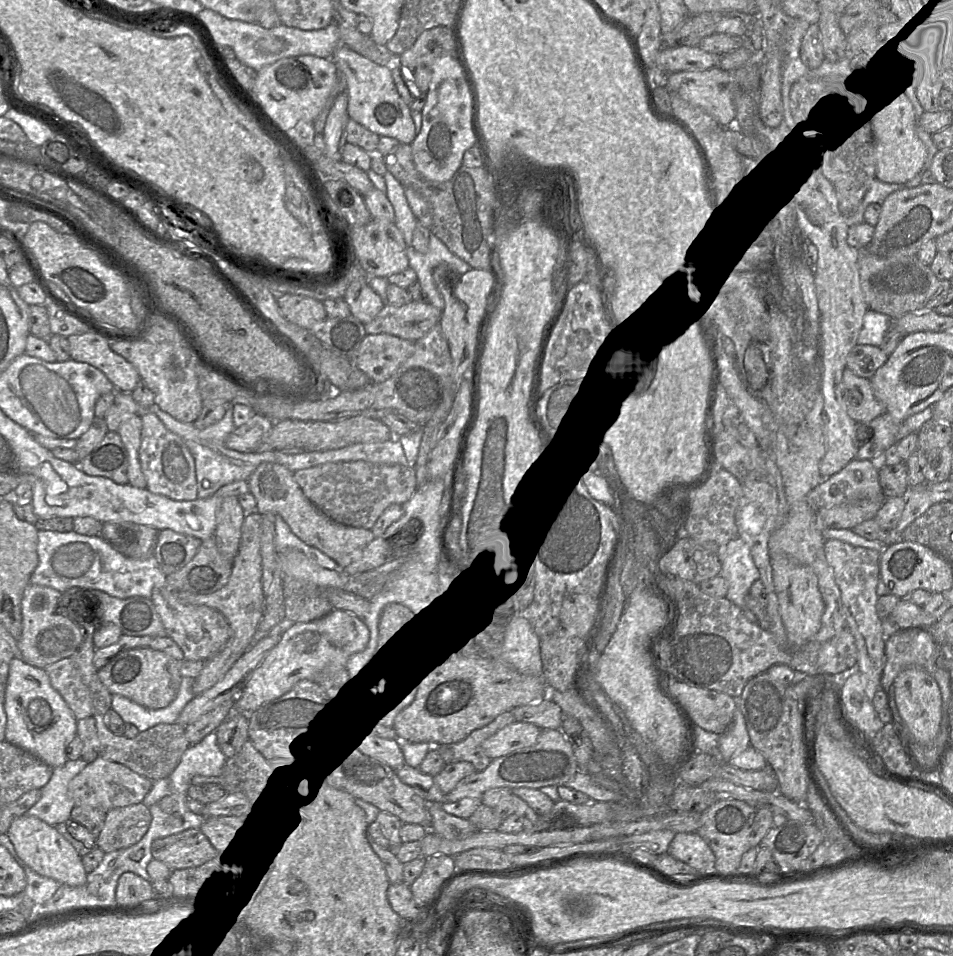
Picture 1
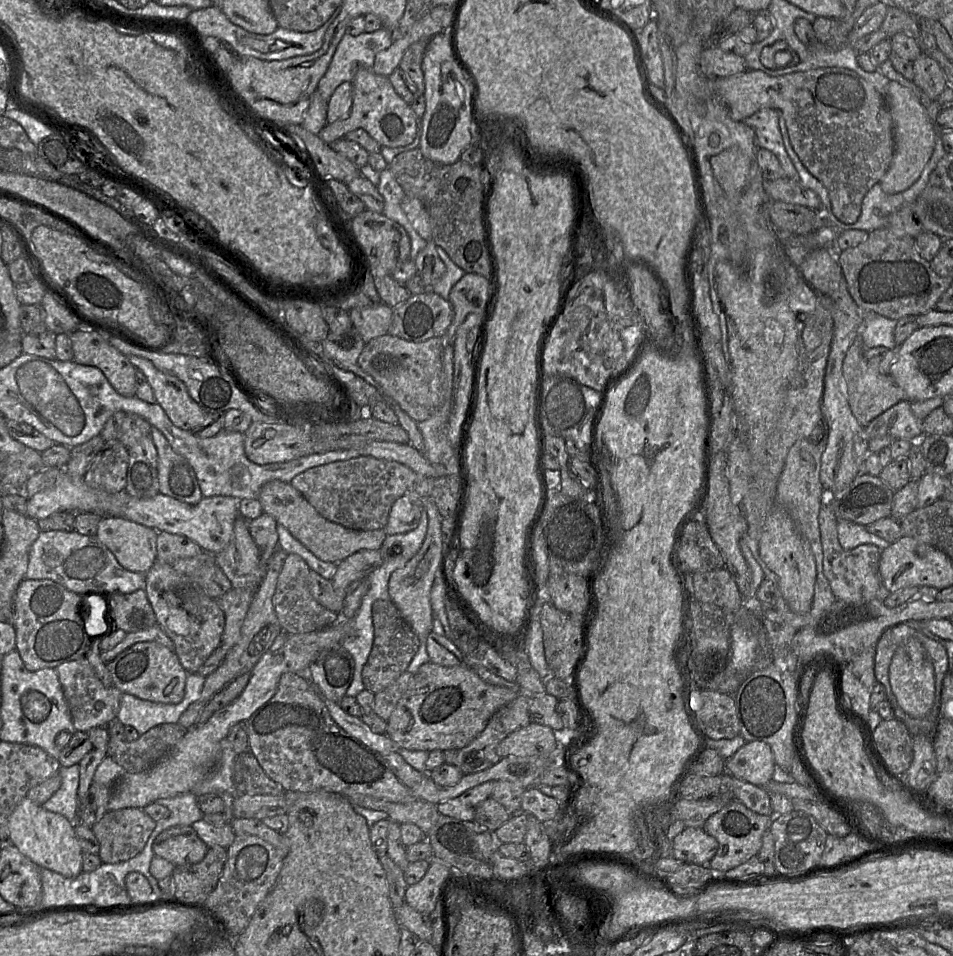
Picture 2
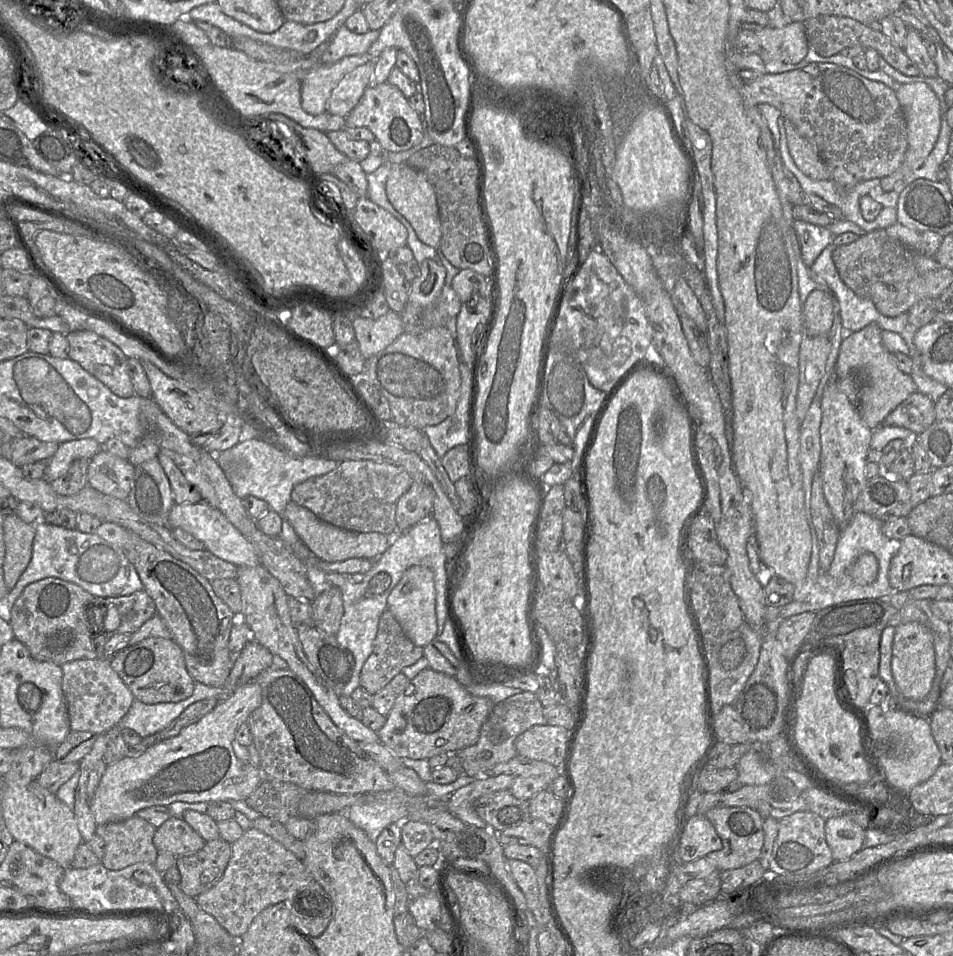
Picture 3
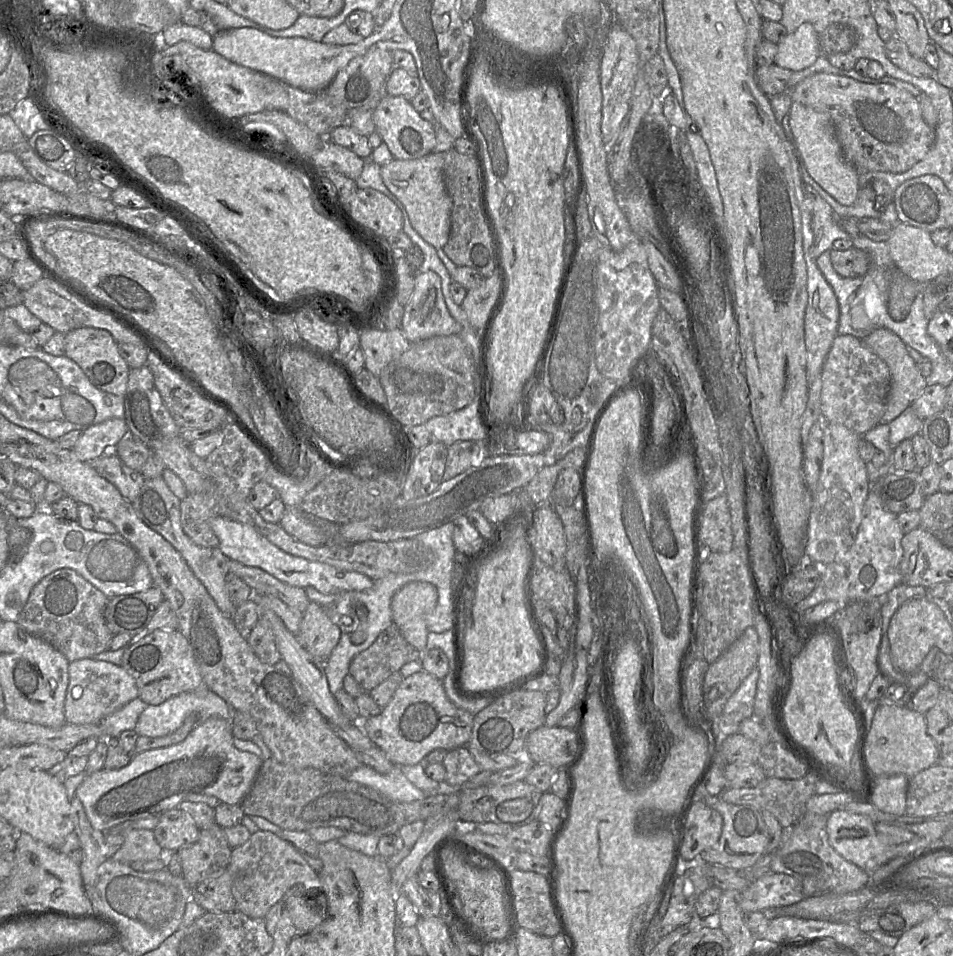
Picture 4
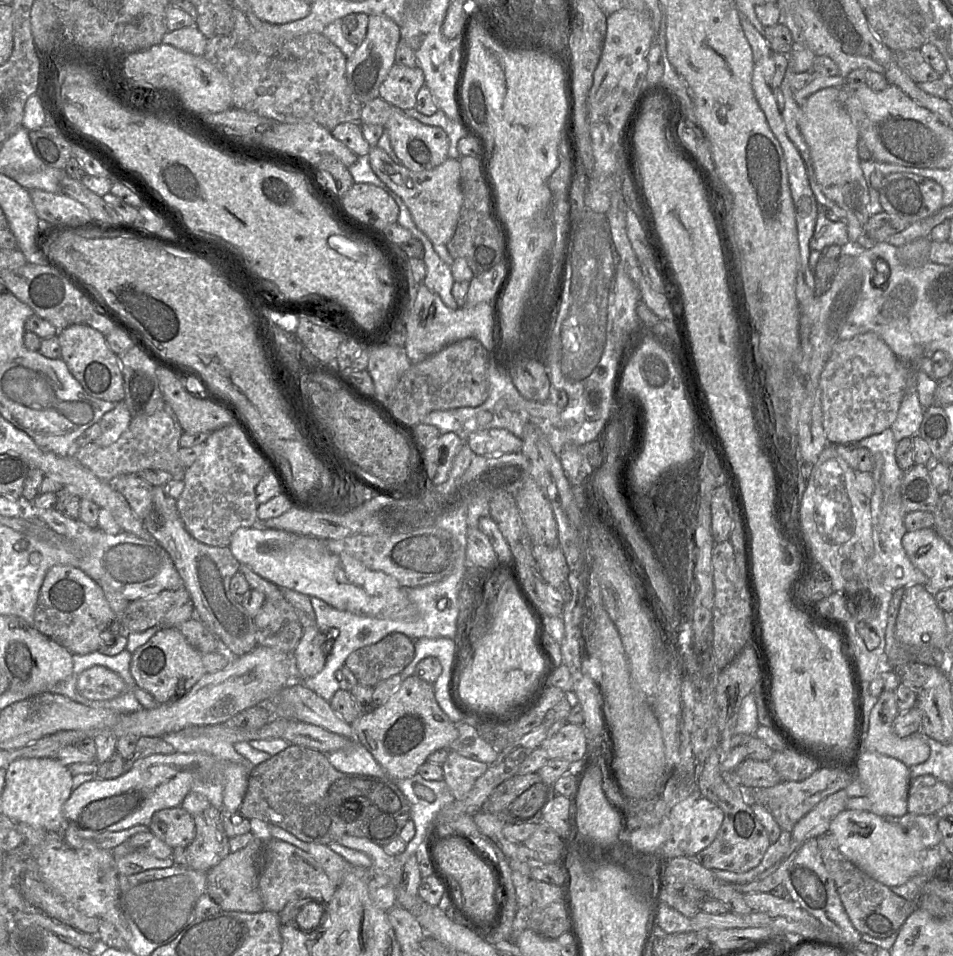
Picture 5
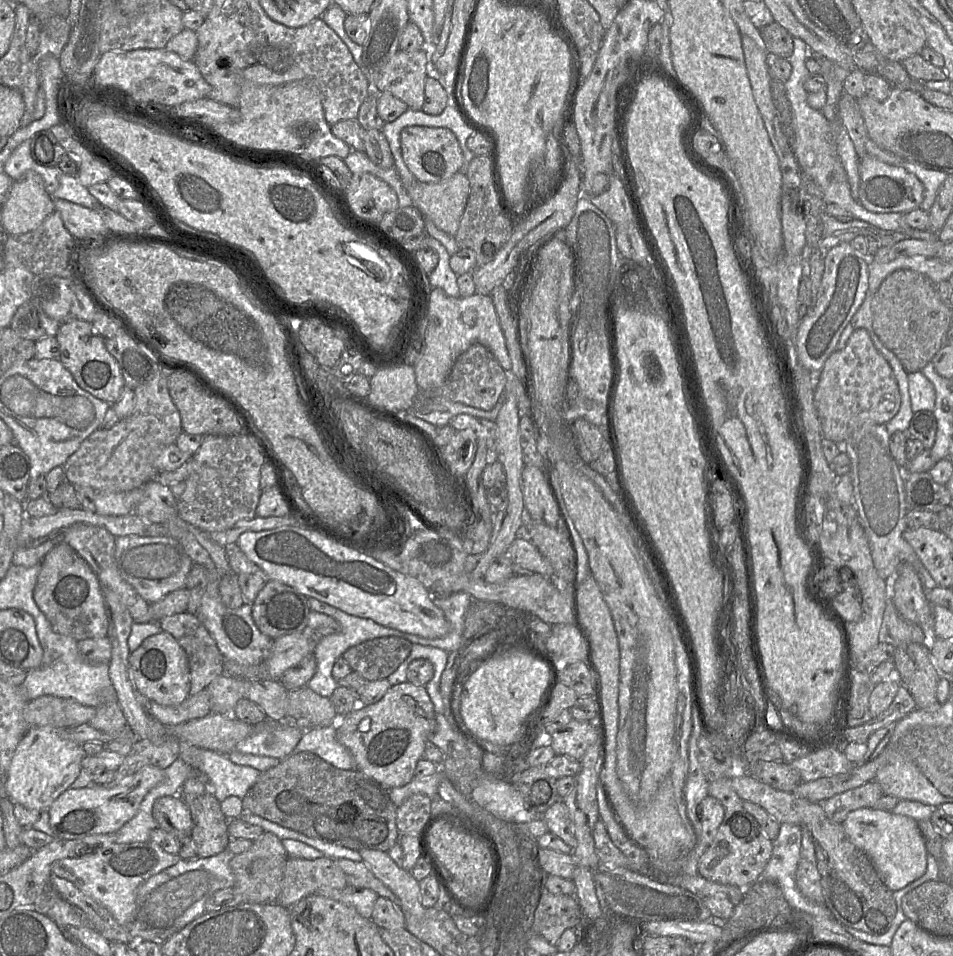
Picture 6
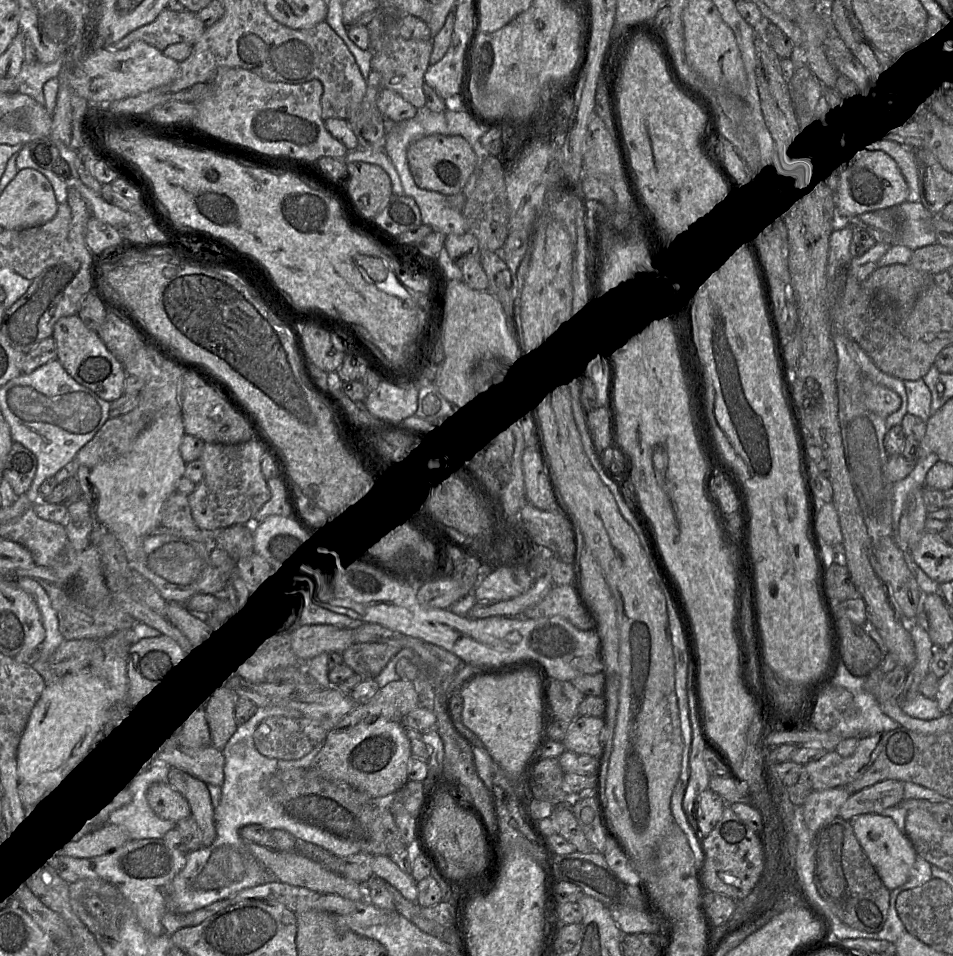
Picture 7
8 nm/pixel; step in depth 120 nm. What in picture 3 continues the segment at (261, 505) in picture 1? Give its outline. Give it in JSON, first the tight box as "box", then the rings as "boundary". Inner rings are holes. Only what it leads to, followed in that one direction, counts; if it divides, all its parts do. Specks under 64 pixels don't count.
{"box":[283,501,391,562],"boundary":[[[290,501],[283,517],[294,528],[298,537],[319,559],[327,562],[344,561],[351,558],[379,558],[391,545],[391,537],[379,532],[357,532],[347,530],[319,519],[311,510]]]}

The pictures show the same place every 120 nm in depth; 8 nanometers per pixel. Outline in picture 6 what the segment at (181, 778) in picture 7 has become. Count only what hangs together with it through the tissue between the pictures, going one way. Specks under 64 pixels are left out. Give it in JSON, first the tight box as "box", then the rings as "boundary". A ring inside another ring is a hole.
{"box":[183,791,231,857],"boundary":[[[208,791],[202,795],[186,795],[183,799],[193,818],[191,836],[197,857],[212,857],[227,849],[231,839],[228,833],[229,819],[223,814],[214,794]]]}

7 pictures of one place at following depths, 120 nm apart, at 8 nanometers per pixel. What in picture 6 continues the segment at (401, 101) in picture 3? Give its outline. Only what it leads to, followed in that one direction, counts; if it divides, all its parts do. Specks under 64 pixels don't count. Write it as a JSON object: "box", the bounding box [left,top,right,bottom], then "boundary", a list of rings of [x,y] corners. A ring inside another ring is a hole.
{"box":[400,127,464,182],"boundary":[[[405,127],[400,134],[400,144],[406,166],[420,182],[444,182],[463,168],[464,158],[459,141],[455,134],[447,128]]]}

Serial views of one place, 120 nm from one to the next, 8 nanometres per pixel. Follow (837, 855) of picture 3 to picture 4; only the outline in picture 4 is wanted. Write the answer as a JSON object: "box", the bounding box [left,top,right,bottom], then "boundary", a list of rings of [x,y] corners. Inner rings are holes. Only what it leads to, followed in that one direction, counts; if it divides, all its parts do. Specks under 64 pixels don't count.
{"box":[826,810,896,872],"boundary":[[[836,810],[832,813],[830,813],[828,816],[827,816],[827,825],[826,825],[826,830],[828,832],[828,838],[829,838],[829,842],[831,844],[831,846],[833,847],[833,849],[838,853],[840,854],[845,860],[851,862],[852,864],[856,865],[857,867],[859,867],[860,869],[866,871],[866,872],[872,872],[874,871],[876,868],[878,868],[879,866],[881,866],[882,864],[886,863],[889,861],[889,849],[891,848],[891,846],[896,846],[896,845],[893,845],[893,844],[889,844],[889,841],[888,839],[879,834],[876,829],[875,829],[875,823],[869,819],[868,817],[866,816],[863,816],[863,815],[860,815],[860,814],[854,814],[854,813],[849,813],[848,811],[846,810]]]}

